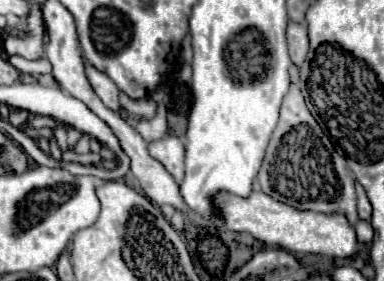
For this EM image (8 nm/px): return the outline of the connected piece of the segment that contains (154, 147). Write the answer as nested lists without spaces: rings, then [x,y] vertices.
[[[163,136],[161,140],[155,140],[149,144],[149,154],[159,160],[169,174],[181,184],[183,174],[185,174],[185,146],[177,136]]]

